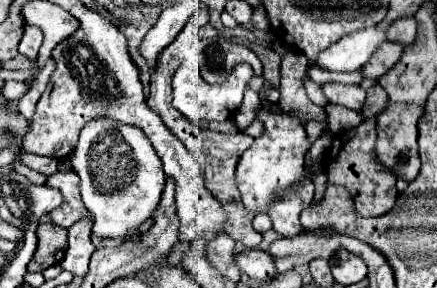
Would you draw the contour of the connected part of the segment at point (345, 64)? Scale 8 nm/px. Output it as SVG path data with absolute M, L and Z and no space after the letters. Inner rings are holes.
M380 27L360 29L342 37L338 43L330 45L316 61L320 69L326 71L356 71L370 61L372 53L386 41L386 33Z

